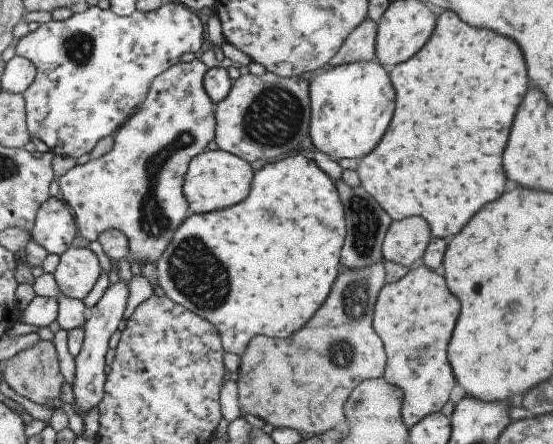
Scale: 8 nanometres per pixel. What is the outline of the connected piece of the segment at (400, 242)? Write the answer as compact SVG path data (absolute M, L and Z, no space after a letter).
M422 217L391 220L380 247L382 260L409 270L419 264L431 237L429 226Z

